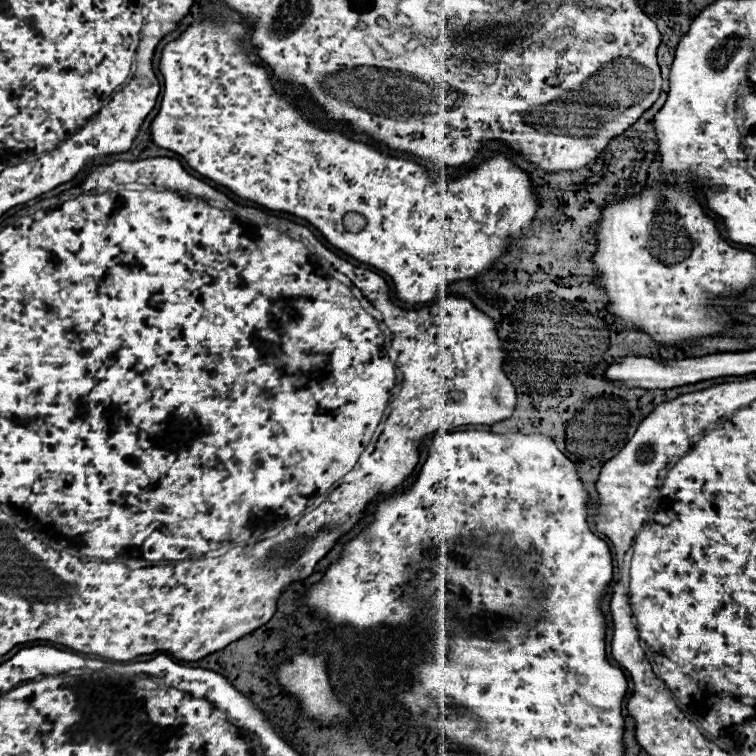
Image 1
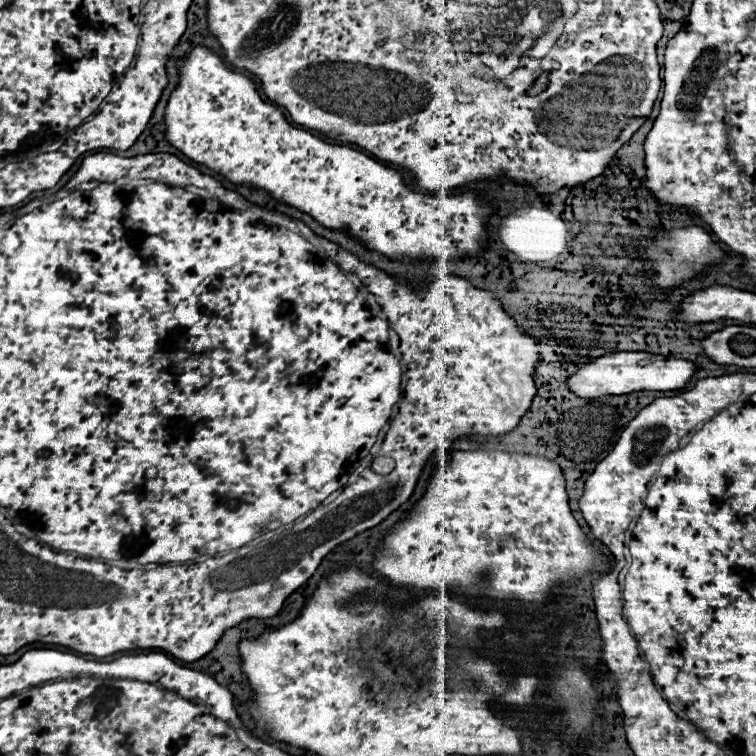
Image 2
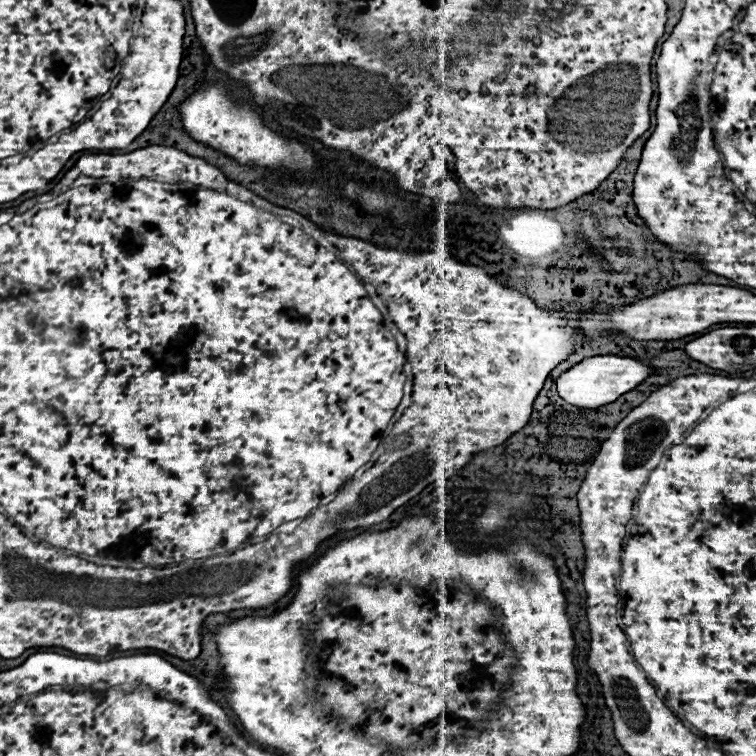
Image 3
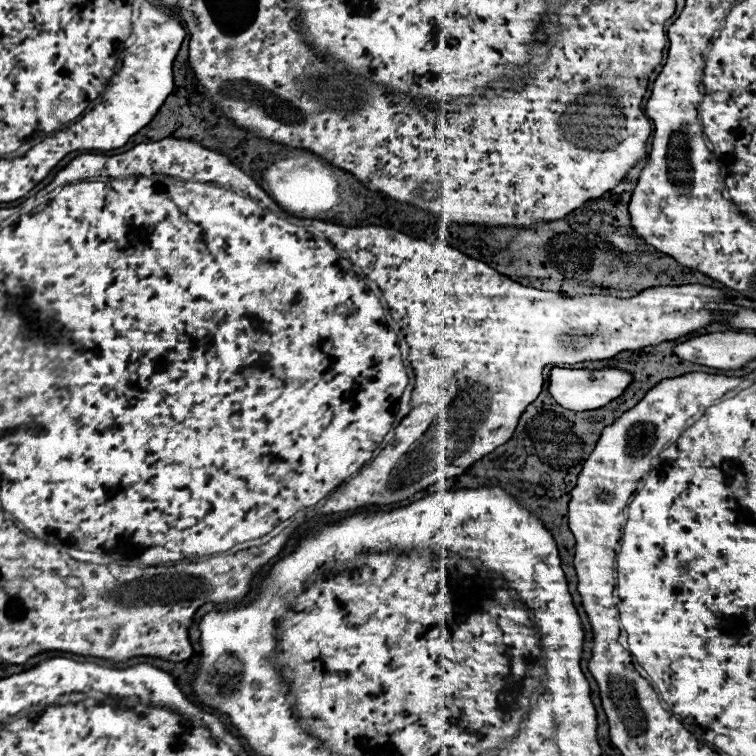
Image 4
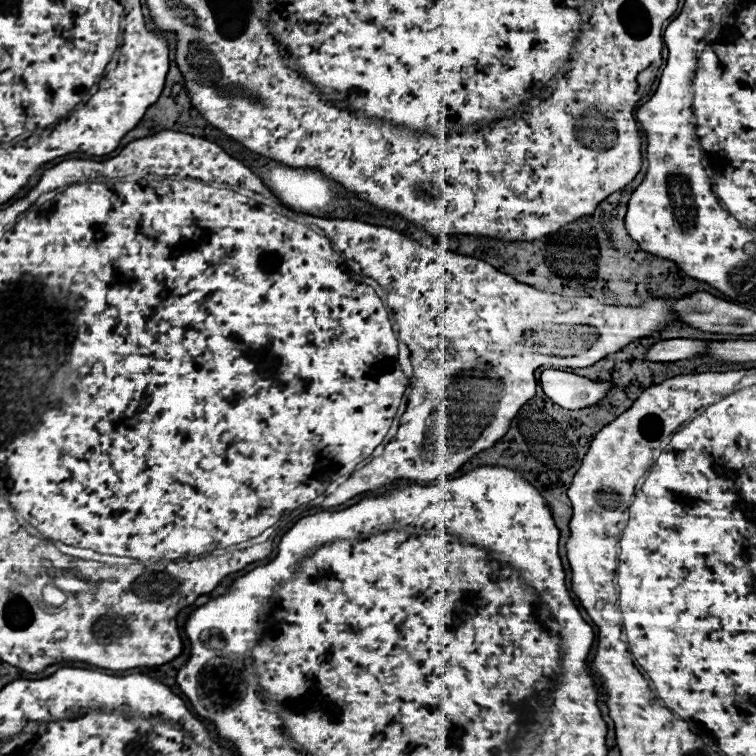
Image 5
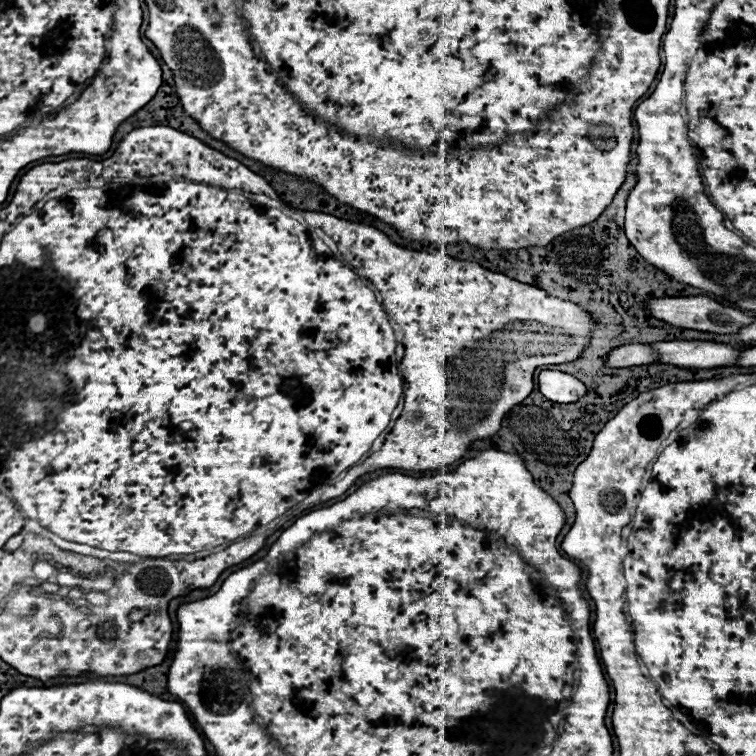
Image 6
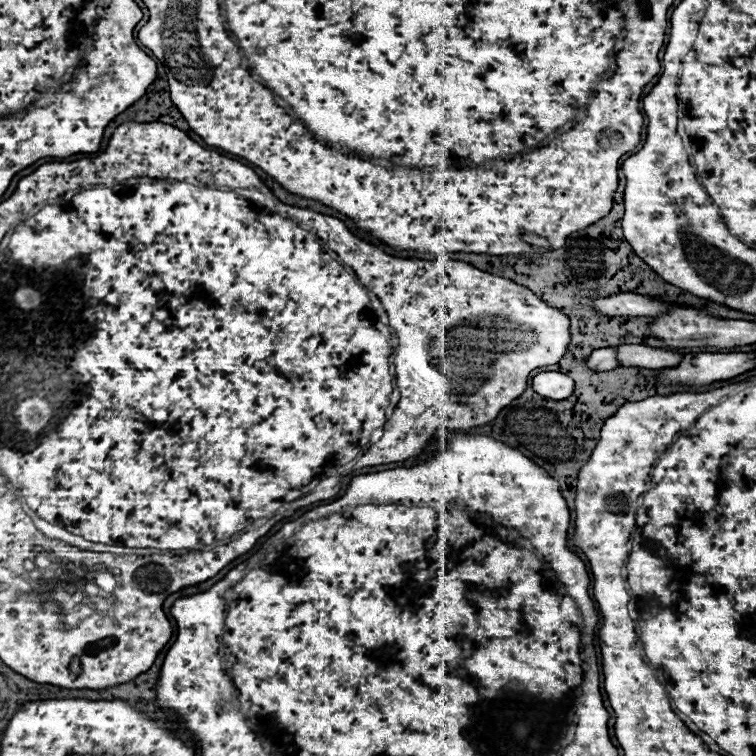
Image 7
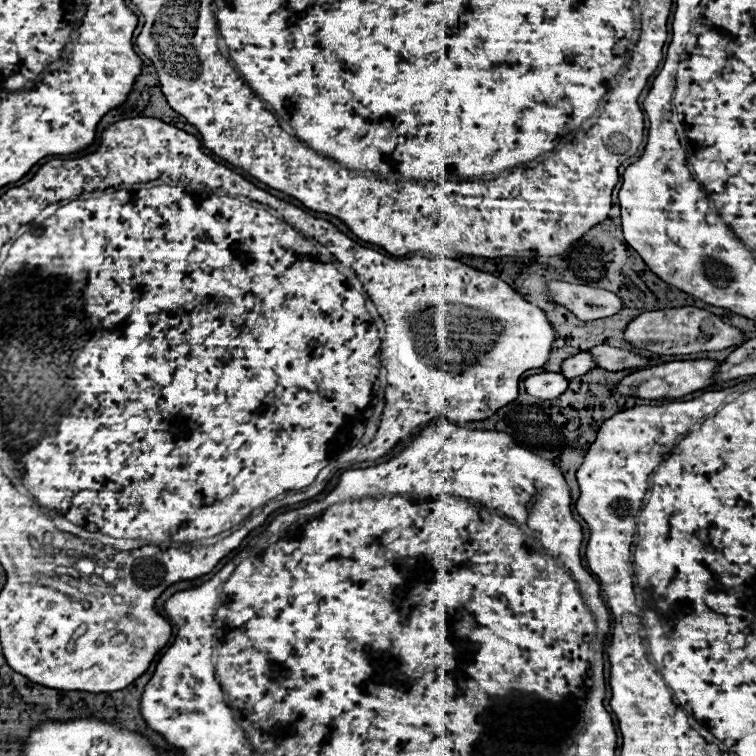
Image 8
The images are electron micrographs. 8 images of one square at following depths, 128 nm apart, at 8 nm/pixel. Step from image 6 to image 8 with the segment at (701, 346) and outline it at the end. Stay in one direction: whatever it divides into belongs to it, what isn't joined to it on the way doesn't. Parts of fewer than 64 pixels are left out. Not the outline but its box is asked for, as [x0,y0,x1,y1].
[588,344,650,372]

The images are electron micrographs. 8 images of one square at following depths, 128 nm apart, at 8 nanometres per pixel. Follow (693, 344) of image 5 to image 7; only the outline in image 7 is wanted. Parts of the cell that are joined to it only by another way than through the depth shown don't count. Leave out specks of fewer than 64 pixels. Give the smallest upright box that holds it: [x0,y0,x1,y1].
[586,348,618,370]

